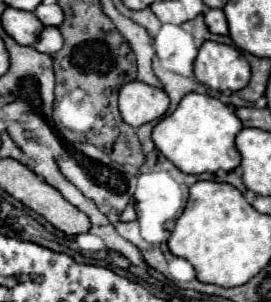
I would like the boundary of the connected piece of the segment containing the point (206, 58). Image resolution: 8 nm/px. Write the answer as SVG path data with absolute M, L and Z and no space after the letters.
M205 42L195 58L195 78L215 92L237 92L249 84L251 66L235 46Z

